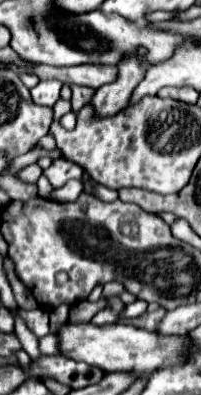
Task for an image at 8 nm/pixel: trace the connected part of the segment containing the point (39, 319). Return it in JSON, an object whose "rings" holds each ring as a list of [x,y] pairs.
{"rings":[[[19,309],[19,315],[25,319],[27,327],[37,335],[49,335],[49,313],[45,309],[33,309],[33,311],[23,311]]]}

